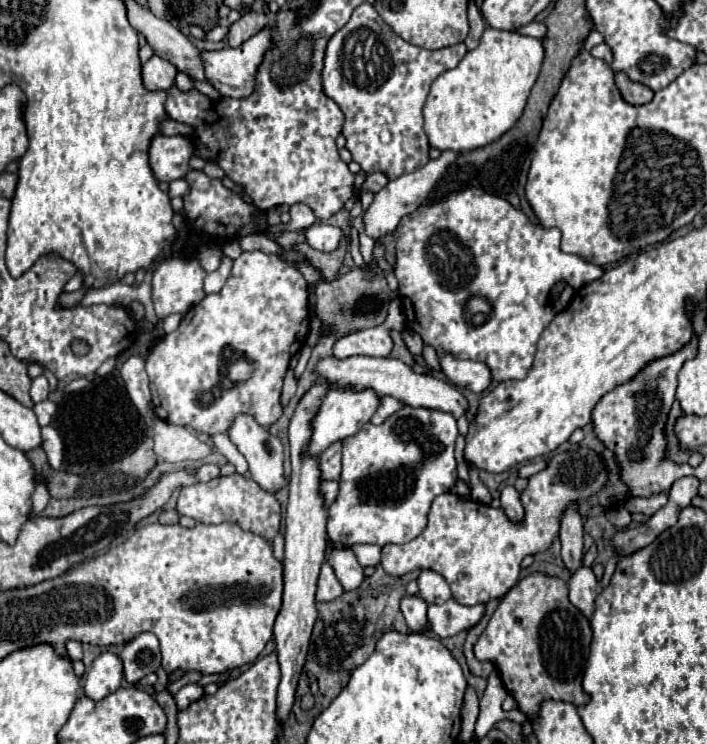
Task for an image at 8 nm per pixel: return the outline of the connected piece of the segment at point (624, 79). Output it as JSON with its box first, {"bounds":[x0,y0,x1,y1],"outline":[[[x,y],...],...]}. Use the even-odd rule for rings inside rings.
{"bounds":[616,71,654,103],"outline":[[[616,71],[616,85],[620,87],[620,91],[622,91],[622,95],[624,95],[624,99],[628,103],[648,103],[652,99],[652,95],[654,95],[650,87],[632,81],[622,71]]]}

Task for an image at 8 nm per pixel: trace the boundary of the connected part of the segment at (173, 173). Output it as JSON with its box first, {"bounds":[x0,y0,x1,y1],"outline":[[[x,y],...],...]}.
{"bounds":[150,135,194,181],"outline":[[[156,135],[150,145],[150,167],[158,181],[174,181],[186,177],[190,171],[190,157],[194,153],[192,141],[186,137]]]}

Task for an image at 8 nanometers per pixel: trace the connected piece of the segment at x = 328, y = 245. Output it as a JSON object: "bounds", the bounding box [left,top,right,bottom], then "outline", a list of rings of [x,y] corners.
{"bounds":[306,223,344,251],"outline":[[[314,223],[306,229],[306,241],[312,249],[318,251],[334,251],[340,247],[340,241],[344,239],[342,229],[326,225],[326,223]]]}

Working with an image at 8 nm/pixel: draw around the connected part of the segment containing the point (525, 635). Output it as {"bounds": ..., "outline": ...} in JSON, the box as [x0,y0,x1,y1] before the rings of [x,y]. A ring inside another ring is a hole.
{"bounds":[474,571,592,719],"outline":[[[536,571],[522,577],[502,597],[492,619],[488,621],[486,629],[482,631],[480,639],[474,645],[474,655],[478,661],[490,661],[496,667],[508,695],[516,699],[518,709],[526,717],[536,719],[540,715],[540,707],[544,701],[566,701],[576,707],[586,705],[590,701],[590,695],[582,689],[582,675],[586,667],[584,663],[588,661],[588,653],[590,653],[590,641],[592,641],[590,623],[570,603],[568,585],[558,577],[550,577],[546,573]]]}

